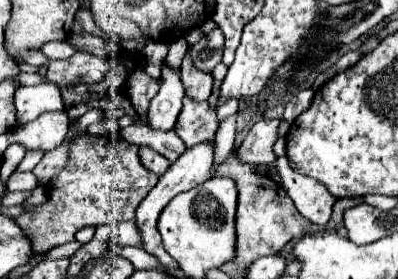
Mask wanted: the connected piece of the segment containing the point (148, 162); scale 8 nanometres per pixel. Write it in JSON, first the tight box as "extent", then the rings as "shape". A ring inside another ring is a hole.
{"extent":[139,146,171,174],"shape":[[[141,146],[139,148],[139,158],[143,162],[143,166],[155,174],[163,174],[167,172],[167,168],[171,166],[171,162],[167,162],[167,158],[163,158],[161,154],[153,152],[149,146]]]}

